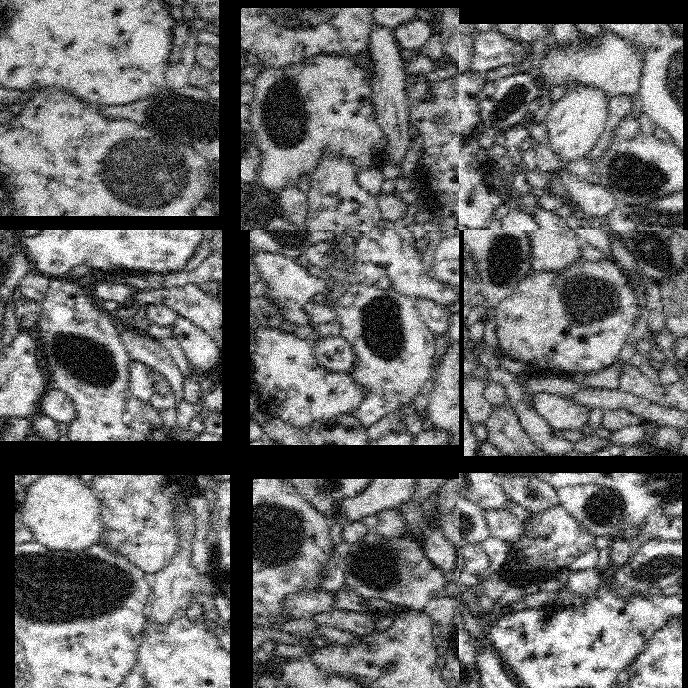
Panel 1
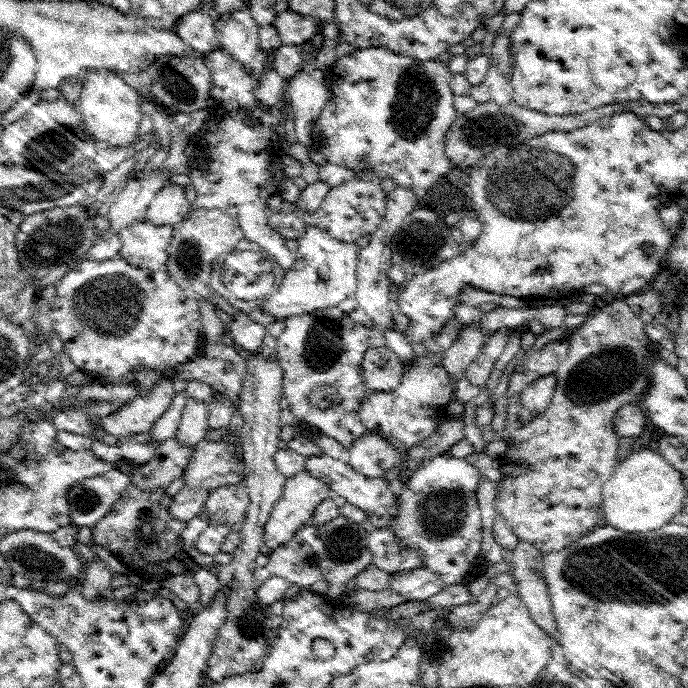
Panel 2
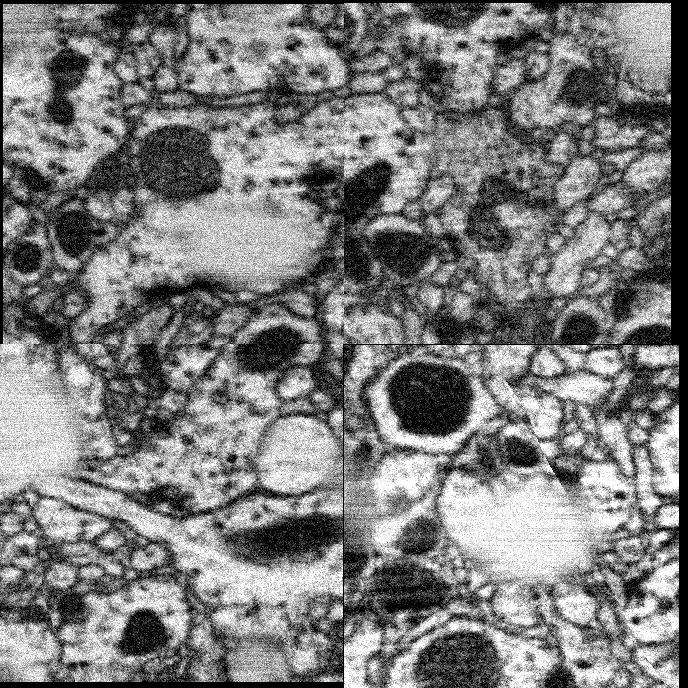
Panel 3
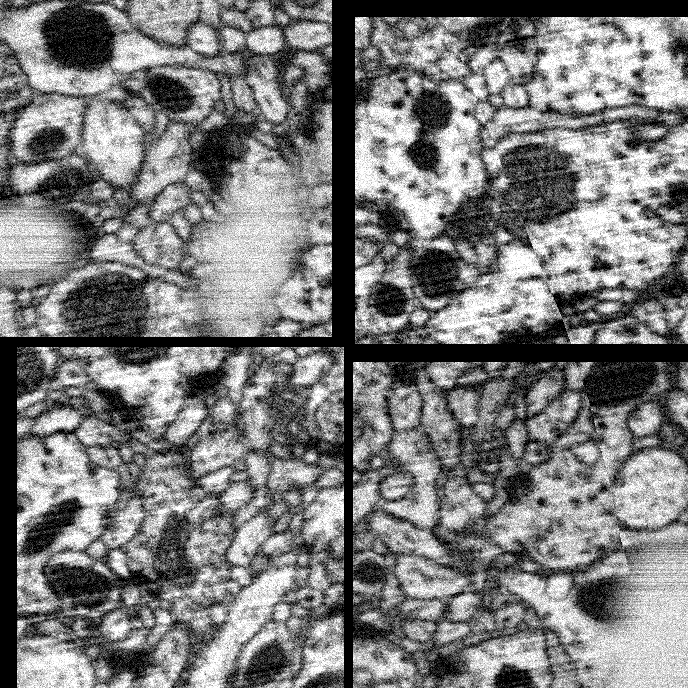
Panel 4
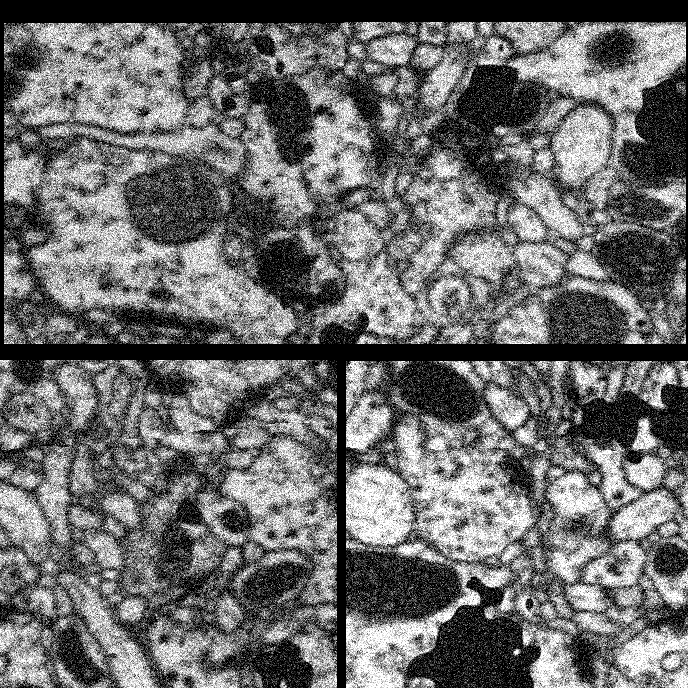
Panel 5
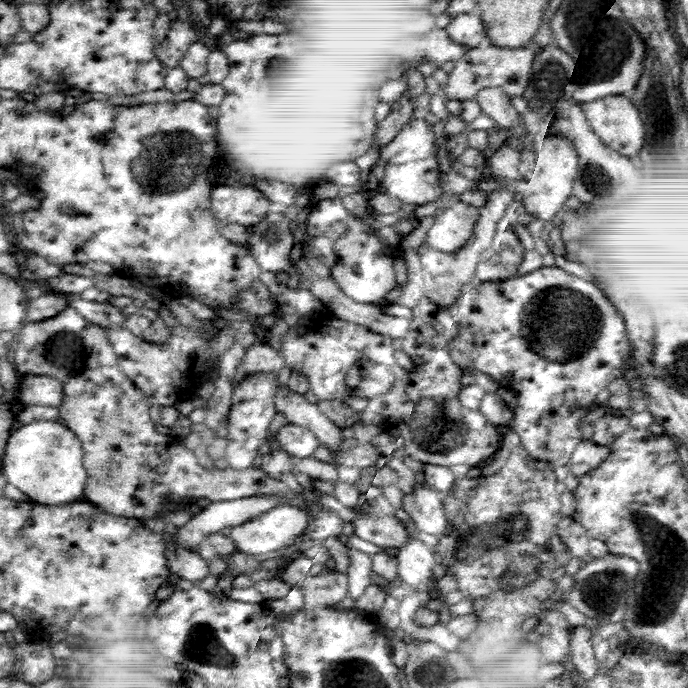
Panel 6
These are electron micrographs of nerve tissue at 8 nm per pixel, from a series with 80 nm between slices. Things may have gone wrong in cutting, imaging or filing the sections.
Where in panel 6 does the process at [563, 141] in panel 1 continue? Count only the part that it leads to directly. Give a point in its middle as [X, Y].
[547, 174]

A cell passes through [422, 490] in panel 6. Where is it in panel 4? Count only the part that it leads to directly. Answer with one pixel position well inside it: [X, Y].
[246, 542]

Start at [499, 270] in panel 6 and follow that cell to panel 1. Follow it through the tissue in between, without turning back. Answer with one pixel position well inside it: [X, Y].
[553, 247]

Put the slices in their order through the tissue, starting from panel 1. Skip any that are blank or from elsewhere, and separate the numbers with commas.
1, 2, 5, 4, 3, 6

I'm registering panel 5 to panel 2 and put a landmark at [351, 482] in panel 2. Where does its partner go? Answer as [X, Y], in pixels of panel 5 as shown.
[669, 499]

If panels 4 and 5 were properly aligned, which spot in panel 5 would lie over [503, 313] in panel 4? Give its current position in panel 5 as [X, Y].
[215, 306]

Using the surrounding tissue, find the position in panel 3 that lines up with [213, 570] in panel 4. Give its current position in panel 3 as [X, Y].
[524, 232]

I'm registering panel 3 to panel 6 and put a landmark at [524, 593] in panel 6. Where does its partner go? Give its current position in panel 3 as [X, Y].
[488, 256]

